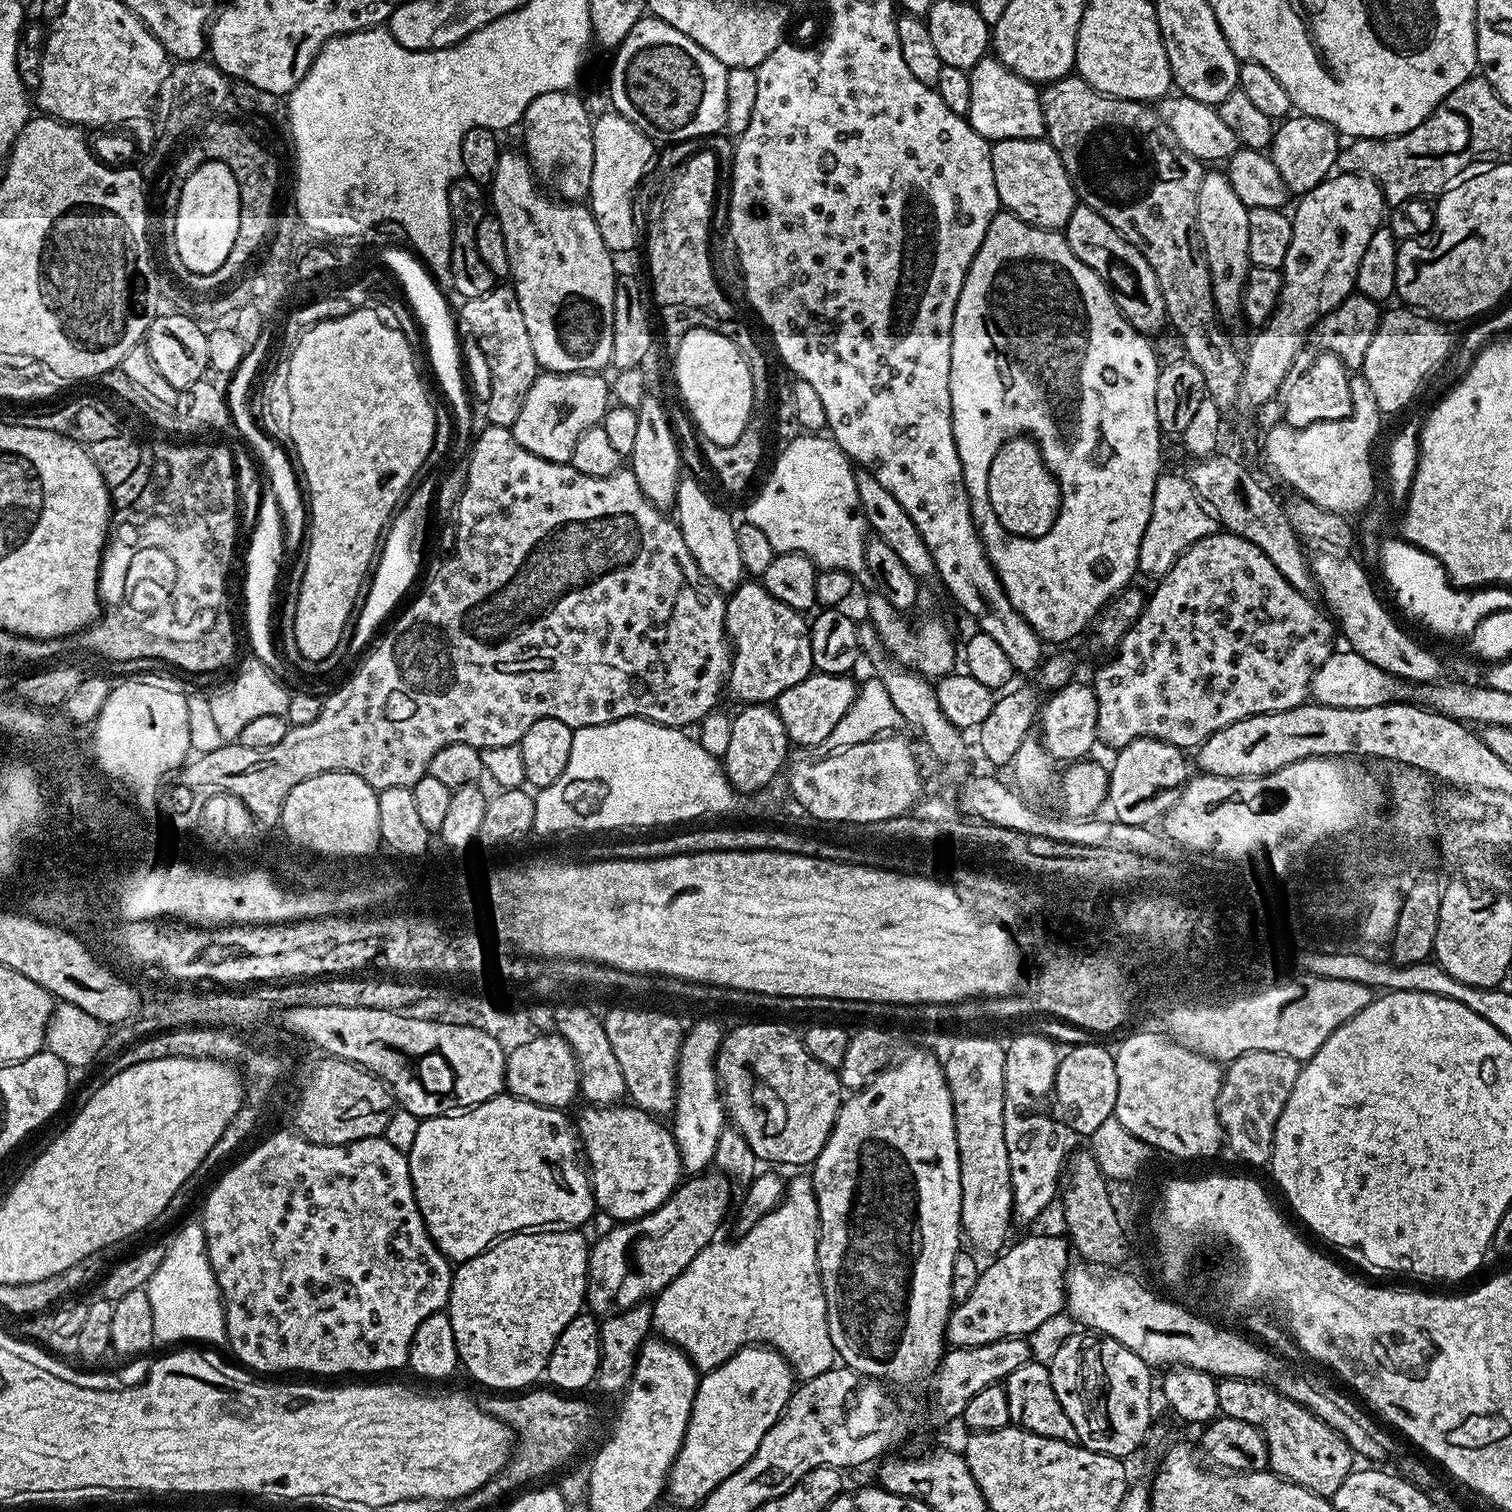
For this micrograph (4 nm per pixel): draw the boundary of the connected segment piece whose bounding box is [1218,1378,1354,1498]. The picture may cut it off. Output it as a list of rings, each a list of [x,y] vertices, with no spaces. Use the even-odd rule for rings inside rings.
[[[1221,1379],[1218,1383],[1220,1412],[1230,1418],[1250,1422],[1266,1438],[1268,1468],[1284,1480],[1325,1498],[1335,1497],[1338,1486],[1354,1471],[1354,1453],[1326,1422],[1298,1402],[1258,1380]]]

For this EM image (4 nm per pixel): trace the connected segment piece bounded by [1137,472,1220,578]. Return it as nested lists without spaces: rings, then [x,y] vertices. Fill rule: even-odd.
[[[1162,472],[1155,483],[1152,495],[1150,522],[1142,542],[1139,543],[1139,562],[1137,569],[1143,574],[1159,578],[1168,572],[1177,557],[1196,541],[1212,536],[1219,531],[1219,520],[1204,506],[1183,475]]]

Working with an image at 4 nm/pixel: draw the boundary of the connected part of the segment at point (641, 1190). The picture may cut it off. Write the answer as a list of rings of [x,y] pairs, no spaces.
[[[584,1106],[580,1117],[575,1117],[574,1127],[582,1145],[582,1156],[590,1169],[592,1182],[592,1196],[596,1199],[597,1209],[608,1216],[613,1216],[613,1221],[627,1222],[638,1220],[641,1216],[648,1216],[655,1208],[660,1208],[671,1198],[682,1180],[680,1167],[680,1151],[674,1142],[671,1131],[664,1128],[653,1113],[643,1112],[635,1106],[613,1106],[611,1108],[598,1108]]]

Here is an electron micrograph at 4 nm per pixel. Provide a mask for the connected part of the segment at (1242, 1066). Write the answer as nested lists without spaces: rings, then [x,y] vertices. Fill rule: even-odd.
[[[1250,1051],[1227,1065],[1216,1113],[1225,1145],[1246,1163],[1265,1167],[1271,1161],[1277,1120],[1289,1101],[1301,1067],[1301,1061],[1273,1051]]]

